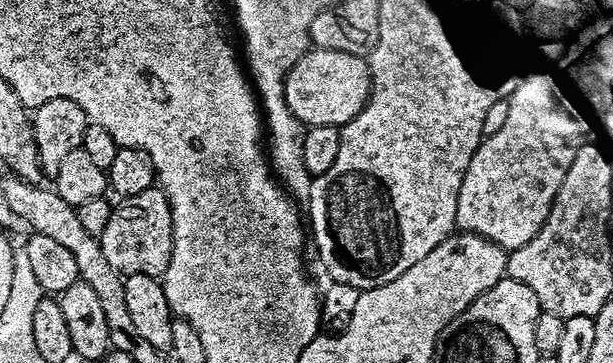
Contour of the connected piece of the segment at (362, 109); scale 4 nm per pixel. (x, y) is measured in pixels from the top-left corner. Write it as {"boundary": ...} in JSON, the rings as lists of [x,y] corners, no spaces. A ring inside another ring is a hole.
{"boundary":[[[322,50],[311,54],[294,75],[292,102],[311,127],[346,128],[370,113],[375,89],[374,67],[369,57]]]}

